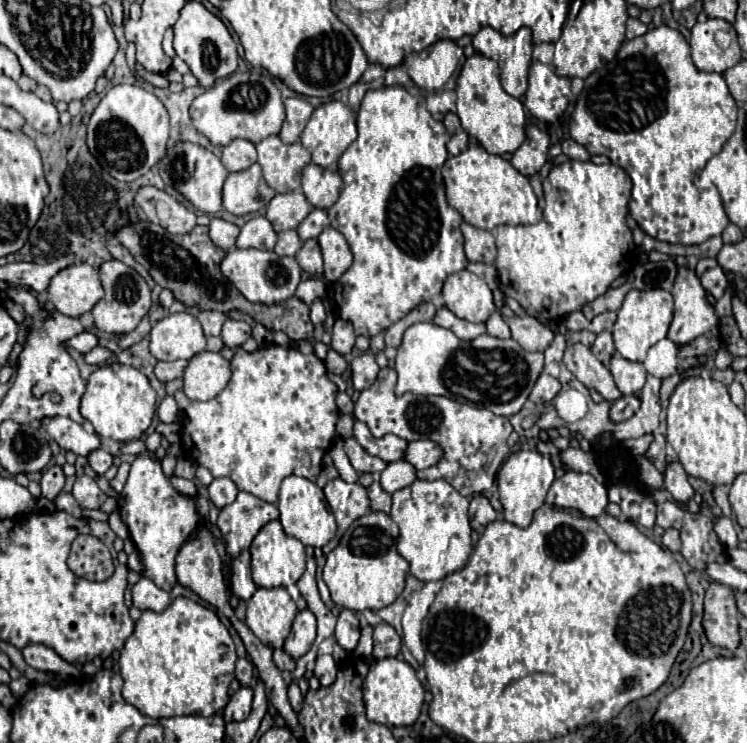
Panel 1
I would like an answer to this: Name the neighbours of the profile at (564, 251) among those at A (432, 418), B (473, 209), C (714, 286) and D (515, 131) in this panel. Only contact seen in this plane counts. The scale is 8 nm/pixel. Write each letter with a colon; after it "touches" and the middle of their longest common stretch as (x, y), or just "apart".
A: apart
B: touches (522, 224)
C: apart
D: apart

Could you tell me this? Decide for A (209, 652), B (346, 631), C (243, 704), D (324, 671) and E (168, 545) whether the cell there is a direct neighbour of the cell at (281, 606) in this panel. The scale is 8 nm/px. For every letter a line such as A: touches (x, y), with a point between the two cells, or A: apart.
A: apart
B: apart
C: apart
D: apart
E: apart

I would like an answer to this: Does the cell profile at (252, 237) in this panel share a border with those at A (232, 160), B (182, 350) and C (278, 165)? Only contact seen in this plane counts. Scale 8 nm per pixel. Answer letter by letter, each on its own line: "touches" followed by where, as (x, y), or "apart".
A: apart
B: apart
C: apart

